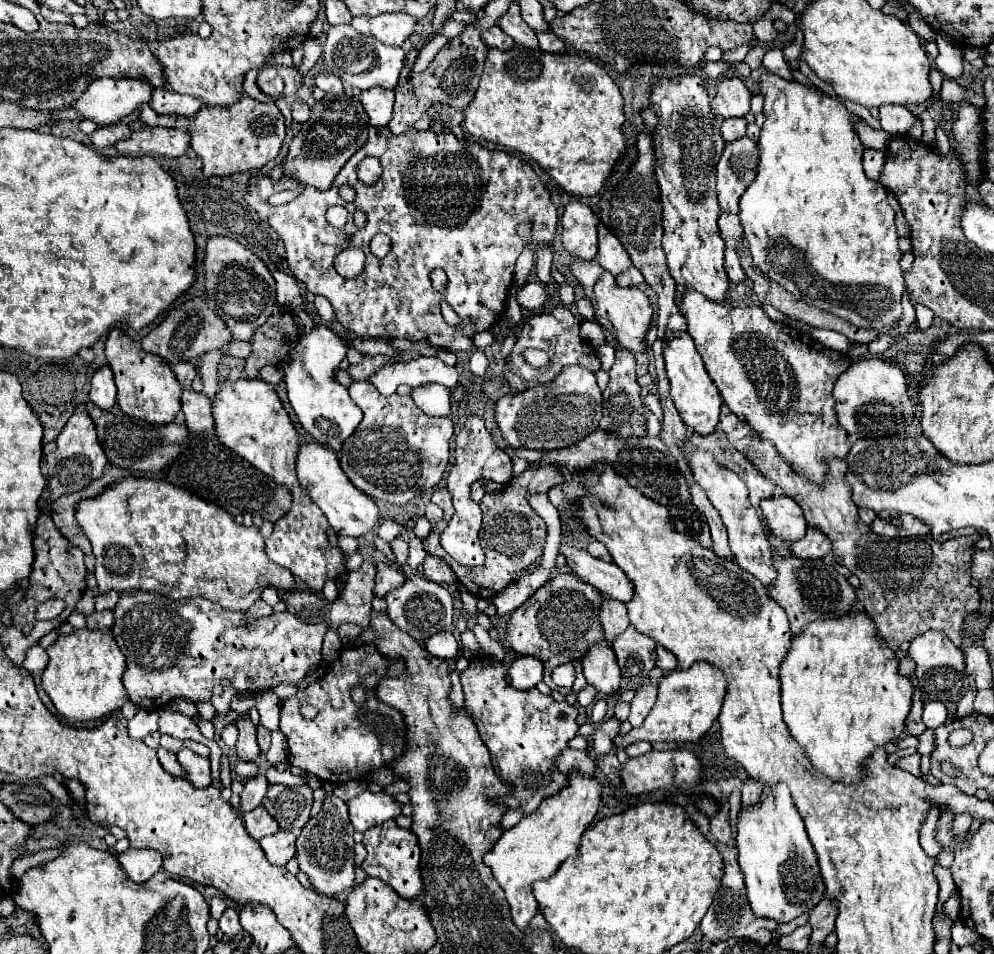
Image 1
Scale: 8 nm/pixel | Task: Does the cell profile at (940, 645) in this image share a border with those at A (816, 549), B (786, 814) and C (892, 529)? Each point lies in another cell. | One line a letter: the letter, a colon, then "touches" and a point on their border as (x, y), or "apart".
A: apart
B: apart
C: apart

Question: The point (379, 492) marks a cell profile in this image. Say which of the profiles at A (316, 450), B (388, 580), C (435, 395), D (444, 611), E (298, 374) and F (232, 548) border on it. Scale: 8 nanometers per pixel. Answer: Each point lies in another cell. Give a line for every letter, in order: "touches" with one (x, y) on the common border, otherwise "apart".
A: touches (350, 480)
B: apart
C: touches (424, 412)
D: apart
E: touches (360, 421)
F: apart

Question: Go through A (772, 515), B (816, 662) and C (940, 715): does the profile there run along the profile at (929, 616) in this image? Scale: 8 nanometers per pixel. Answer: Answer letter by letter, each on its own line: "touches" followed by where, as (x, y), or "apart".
A: touches (796, 504)
B: touches (877, 631)
C: apart

